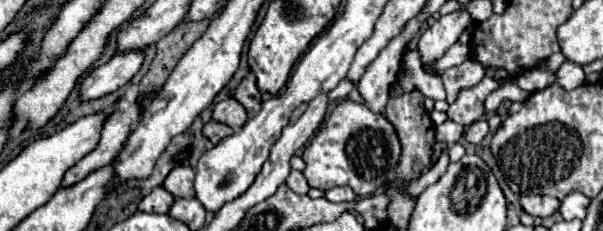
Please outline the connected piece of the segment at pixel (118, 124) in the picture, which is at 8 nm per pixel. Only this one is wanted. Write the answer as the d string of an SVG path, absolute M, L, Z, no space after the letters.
M120 99L114 105L112 115L104 123L98 147L64 173L62 187L70 187L70 185L82 181L84 177L88 177L92 171L110 165L116 159L116 155L122 151L122 145L130 135L130 125L134 121L138 121L138 117L140 117L138 105L130 103L126 99Z

